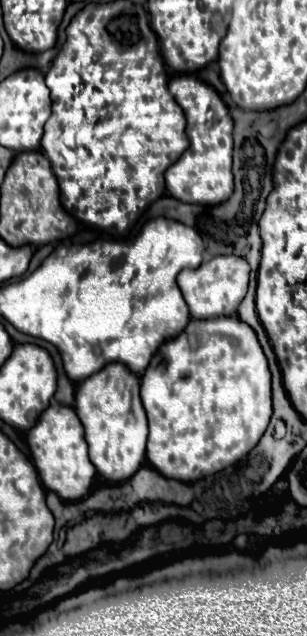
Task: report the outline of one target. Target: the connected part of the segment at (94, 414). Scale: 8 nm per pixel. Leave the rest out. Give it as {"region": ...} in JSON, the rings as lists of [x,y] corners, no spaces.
{"region":[[[112,362],[86,378],[76,392],[76,414],[86,430],[90,460],[98,474],[112,482],[124,482],[142,466],[146,456],[146,412],[138,394],[140,382],[124,364]]]}

